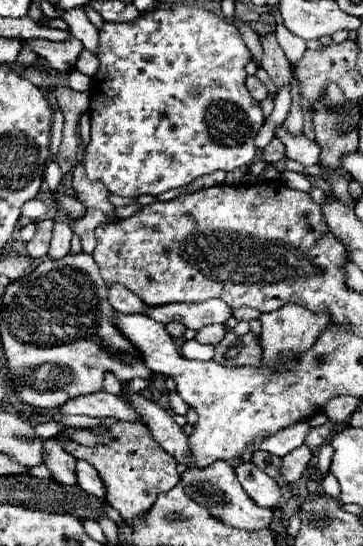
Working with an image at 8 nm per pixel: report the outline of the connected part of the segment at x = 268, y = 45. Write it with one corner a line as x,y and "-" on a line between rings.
275,33
259,35
259,43
263,47
261,67
267,71
267,75
275,83
275,87
281,87
283,83
291,83
291,67
289,67
289,61
287,61
283,49
279,47
279,43
275,39

